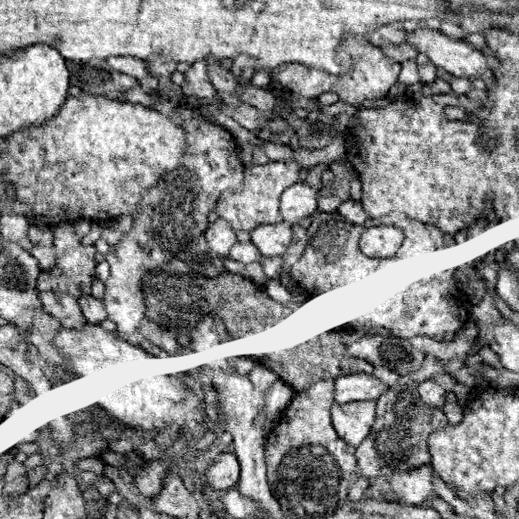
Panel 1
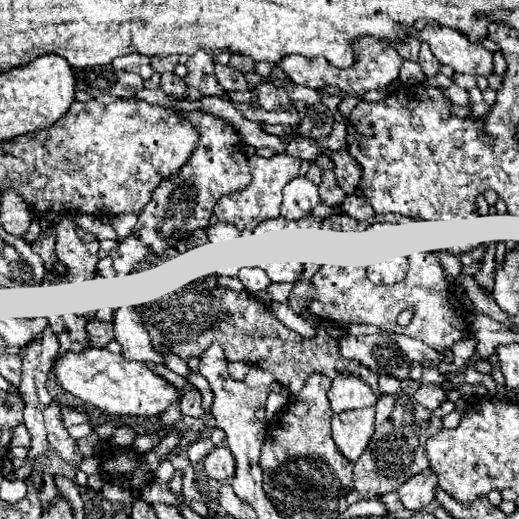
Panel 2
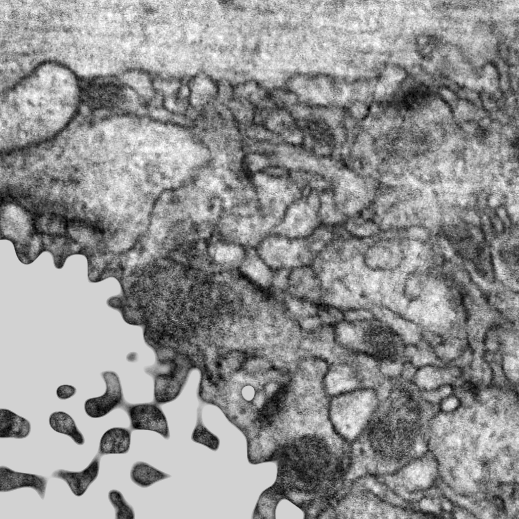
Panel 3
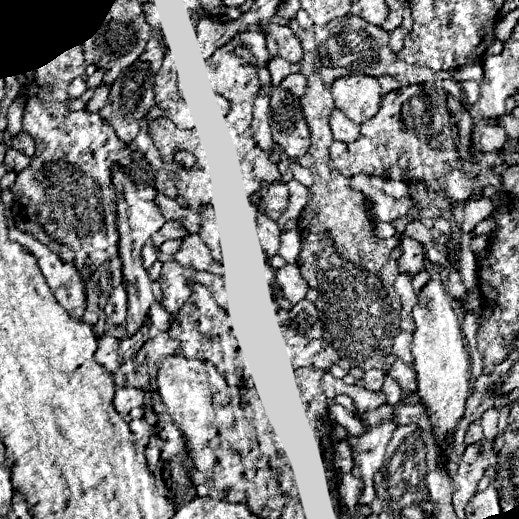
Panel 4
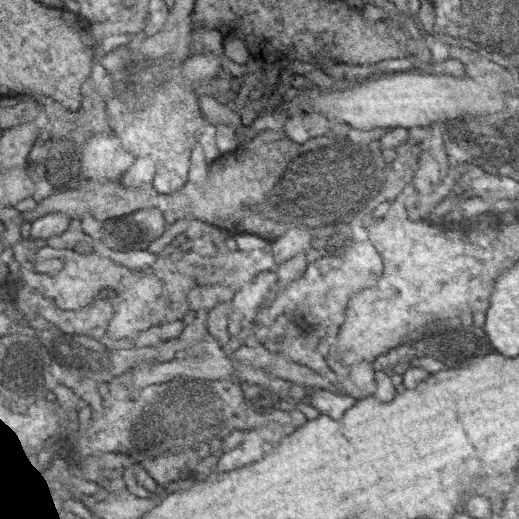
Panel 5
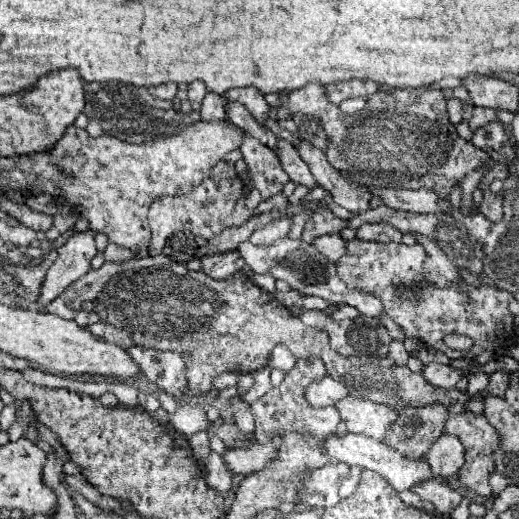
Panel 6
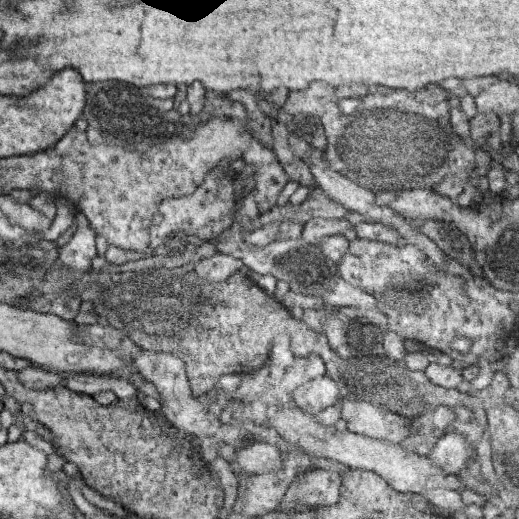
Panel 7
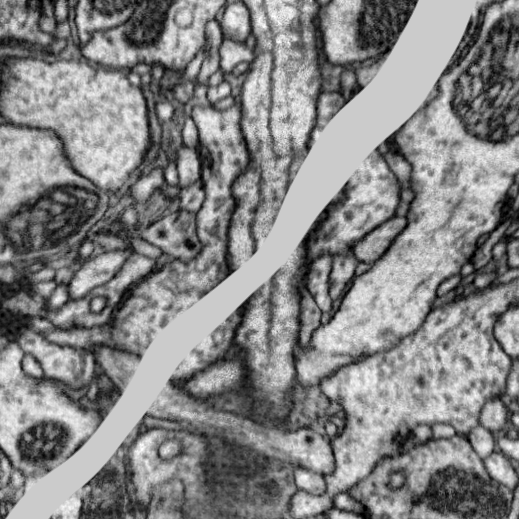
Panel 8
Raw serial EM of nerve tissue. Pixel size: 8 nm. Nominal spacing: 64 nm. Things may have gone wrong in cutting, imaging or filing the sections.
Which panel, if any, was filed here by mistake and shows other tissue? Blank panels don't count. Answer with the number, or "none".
8

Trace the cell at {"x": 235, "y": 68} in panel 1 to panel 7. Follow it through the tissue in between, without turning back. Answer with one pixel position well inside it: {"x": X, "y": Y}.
{"x": 262, "y": 123}

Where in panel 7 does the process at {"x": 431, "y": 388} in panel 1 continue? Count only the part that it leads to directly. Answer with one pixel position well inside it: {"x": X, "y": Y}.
{"x": 443, "y": 376}

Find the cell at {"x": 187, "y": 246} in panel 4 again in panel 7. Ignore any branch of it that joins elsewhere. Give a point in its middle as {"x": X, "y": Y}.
{"x": 258, "y": 239}

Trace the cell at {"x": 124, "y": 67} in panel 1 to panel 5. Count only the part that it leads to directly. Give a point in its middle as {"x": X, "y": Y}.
{"x": 432, "y": 366}

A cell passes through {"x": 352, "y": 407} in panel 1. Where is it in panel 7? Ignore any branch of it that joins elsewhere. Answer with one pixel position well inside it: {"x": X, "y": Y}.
{"x": 363, "y": 419}

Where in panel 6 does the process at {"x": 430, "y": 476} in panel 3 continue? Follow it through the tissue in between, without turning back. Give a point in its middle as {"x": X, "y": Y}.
{"x": 447, "y": 456}

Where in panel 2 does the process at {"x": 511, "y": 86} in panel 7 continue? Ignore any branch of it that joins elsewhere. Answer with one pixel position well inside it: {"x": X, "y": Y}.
{"x": 450, "y": 49}

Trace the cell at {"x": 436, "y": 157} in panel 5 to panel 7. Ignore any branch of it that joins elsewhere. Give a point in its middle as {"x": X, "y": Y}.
{"x": 82, "y": 251}

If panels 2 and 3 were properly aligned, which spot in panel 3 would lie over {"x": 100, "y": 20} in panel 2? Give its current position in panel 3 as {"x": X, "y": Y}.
{"x": 102, "y": 31}

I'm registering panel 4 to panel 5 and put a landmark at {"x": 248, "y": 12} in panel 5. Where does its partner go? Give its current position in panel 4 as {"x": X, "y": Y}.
{"x": 515, "y": 220}

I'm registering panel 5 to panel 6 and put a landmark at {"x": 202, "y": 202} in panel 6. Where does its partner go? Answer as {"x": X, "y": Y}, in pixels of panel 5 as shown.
{"x": 335, "y": 289}

